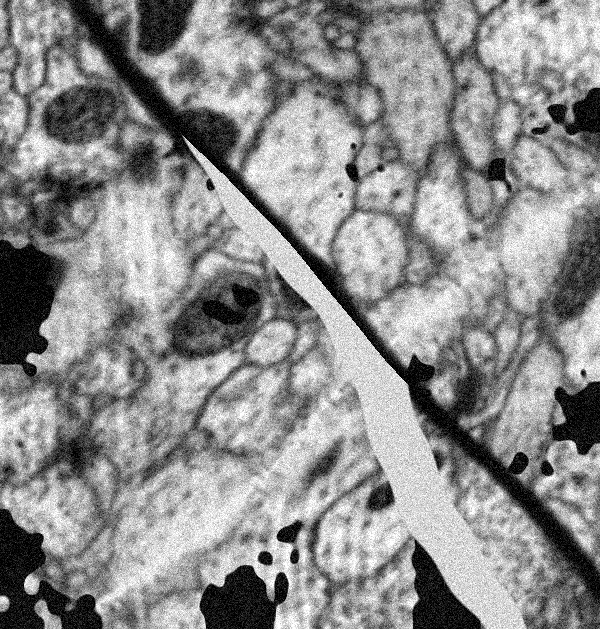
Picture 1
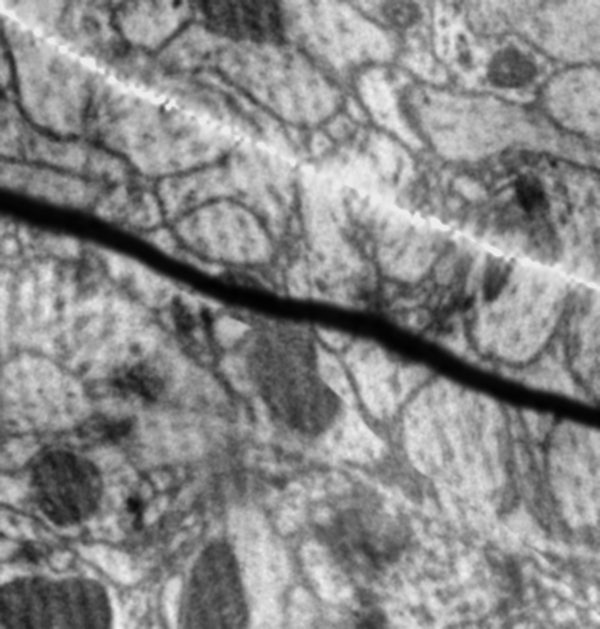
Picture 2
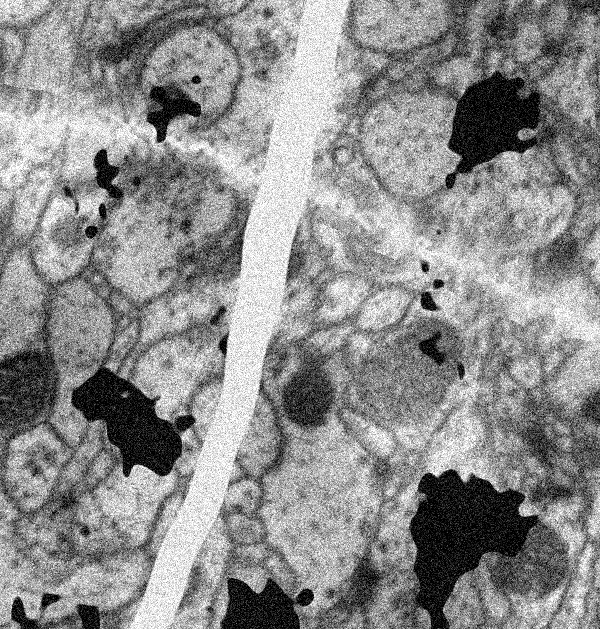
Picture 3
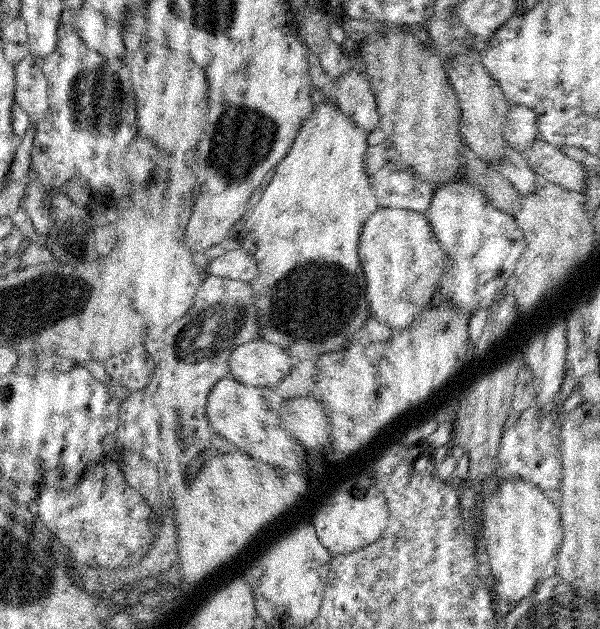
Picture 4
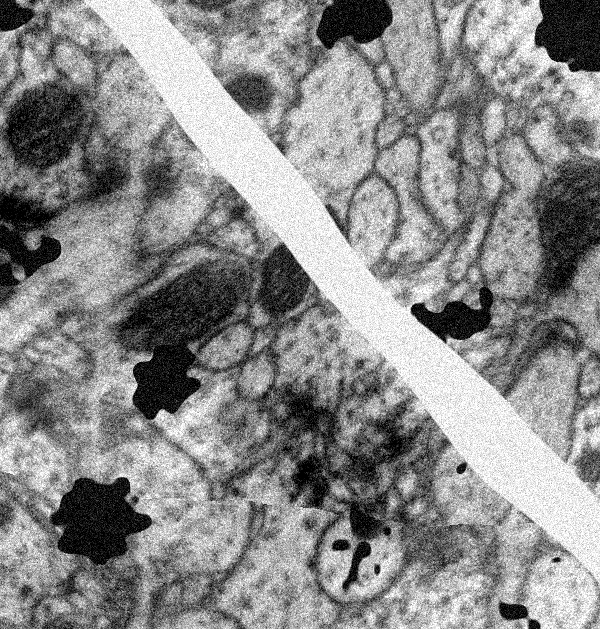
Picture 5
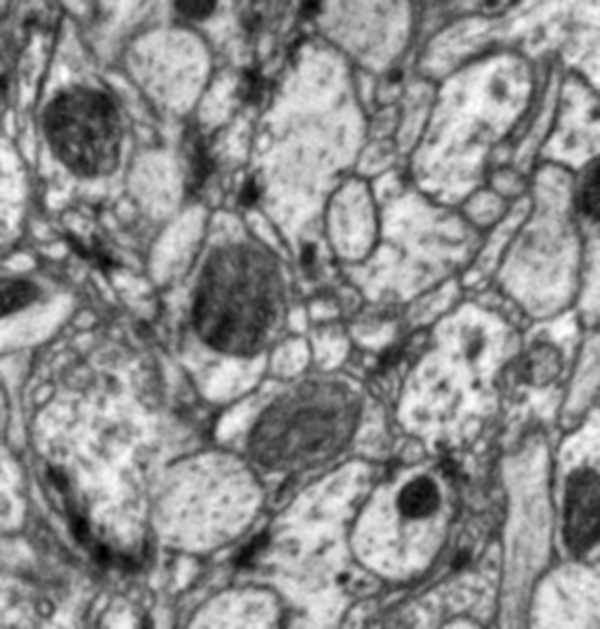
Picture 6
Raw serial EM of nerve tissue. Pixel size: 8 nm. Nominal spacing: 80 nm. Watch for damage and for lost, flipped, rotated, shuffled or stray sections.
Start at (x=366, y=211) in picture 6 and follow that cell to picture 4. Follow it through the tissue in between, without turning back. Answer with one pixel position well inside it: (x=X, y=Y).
(x=403, y=261)

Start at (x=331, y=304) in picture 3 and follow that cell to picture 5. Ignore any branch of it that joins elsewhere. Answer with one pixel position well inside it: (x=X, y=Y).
(x=258, y=377)

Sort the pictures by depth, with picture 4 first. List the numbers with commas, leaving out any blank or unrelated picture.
4, 1, 5, 2, 3, 6

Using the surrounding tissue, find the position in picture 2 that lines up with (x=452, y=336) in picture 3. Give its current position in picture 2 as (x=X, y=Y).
(x=316, y=417)

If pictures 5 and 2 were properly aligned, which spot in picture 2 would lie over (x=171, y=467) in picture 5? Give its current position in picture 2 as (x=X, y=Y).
(x=433, y=404)

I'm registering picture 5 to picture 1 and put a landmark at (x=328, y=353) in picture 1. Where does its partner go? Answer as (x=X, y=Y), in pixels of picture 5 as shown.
(x=268, y=372)

